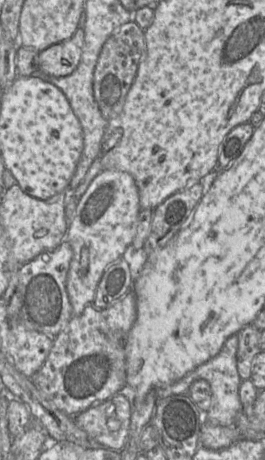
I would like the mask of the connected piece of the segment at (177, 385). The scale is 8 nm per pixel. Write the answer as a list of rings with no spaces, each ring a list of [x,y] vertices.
[[[235,334],[225,341],[222,349],[215,357],[201,364],[178,381],[157,391],[157,399],[168,396],[188,395],[189,388],[193,382],[205,380],[212,391],[212,402],[210,408],[203,413],[204,419],[222,426],[234,426],[237,416],[243,410],[239,397],[239,387],[242,380],[237,371],[237,348],[238,336]]]

